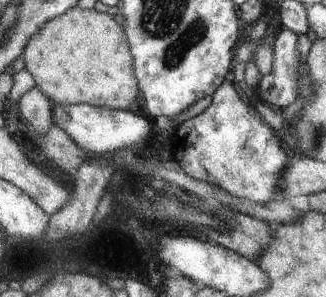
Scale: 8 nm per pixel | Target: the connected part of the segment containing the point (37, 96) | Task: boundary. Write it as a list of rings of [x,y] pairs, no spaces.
[[[39,87],[25,92],[18,103],[21,119],[31,123],[36,131],[46,133],[54,125],[52,110],[55,104]]]

